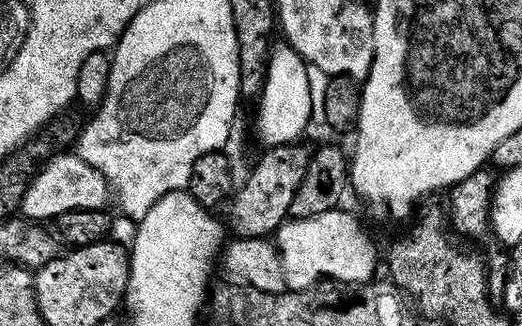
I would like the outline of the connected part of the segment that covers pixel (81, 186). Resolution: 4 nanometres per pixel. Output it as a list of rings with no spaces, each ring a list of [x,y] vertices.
[[[65,152],[54,154],[39,169],[33,173],[32,179],[28,182],[26,192],[22,196],[19,213],[25,219],[44,220],[40,218],[52,218],[52,220],[56,220],[59,219],[61,214],[66,212],[74,212],[75,210],[103,210],[109,205],[107,202],[108,194],[110,198],[110,187],[107,180],[97,170],[90,168],[90,164],[86,164],[86,160],[82,160],[79,153]]]

